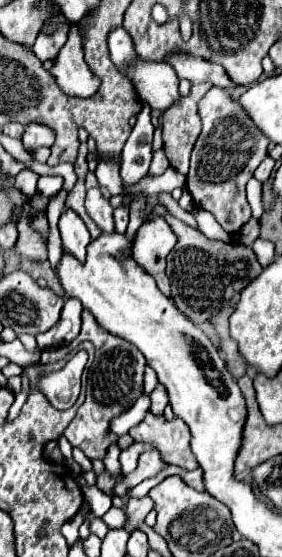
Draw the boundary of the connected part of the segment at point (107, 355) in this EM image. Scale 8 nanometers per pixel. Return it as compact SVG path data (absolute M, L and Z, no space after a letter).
M83 311L83 327L77 339L69 343L69 349L77 347L81 341L93 341L95 345L95 361L93 361L93 381L87 391L87 399L83 407L79 407L73 423L67 425L65 437L73 447L81 447L89 459L103 459L107 455L107 449L111 443L119 441L119 435L115 435L109 425L111 419L125 413L143 393L143 369L145 369L145 357L131 345L129 341L107 333L99 327L95 317L89 311Z

